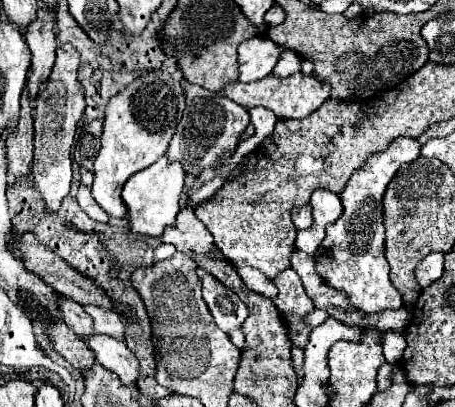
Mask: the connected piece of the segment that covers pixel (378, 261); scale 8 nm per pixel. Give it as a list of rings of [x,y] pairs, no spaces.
[[[399,137],[385,149],[385,153],[375,153],[369,157],[369,165],[353,173],[347,181],[341,201],[343,215],[325,227],[325,239],[315,253],[317,275],[333,289],[343,291],[351,305],[365,313],[377,313],[385,309],[401,309],[401,293],[389,281],[389,263],[385,259],[385,227],[381,227],[381,199],[387,183],[397,173],[403,163],[411,163],[419,157],[417,139]]]

